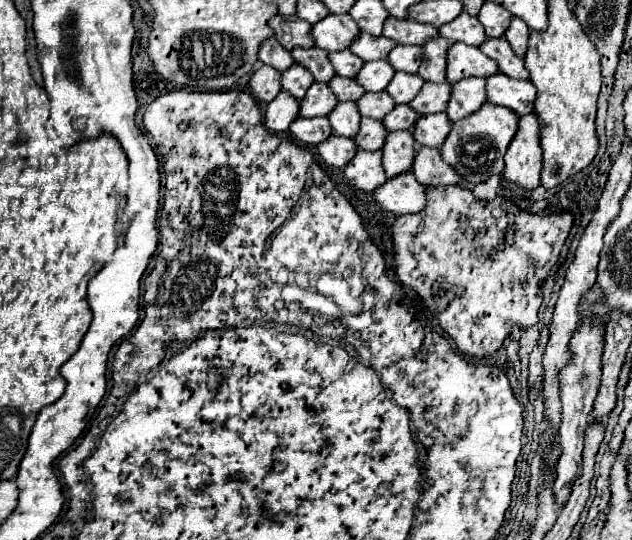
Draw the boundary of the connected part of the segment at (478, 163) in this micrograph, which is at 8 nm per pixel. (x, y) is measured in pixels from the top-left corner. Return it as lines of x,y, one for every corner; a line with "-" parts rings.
486,103
480,111
476,111
468,119
454,123
450,135
440,147
444,161
450,163
456,169
456,173
466,179
468,187
486,181
490,175
500,175
504,171
504,153
512,137
516,135
518,121
520,117
512,115
512,111
508,111
506,107

